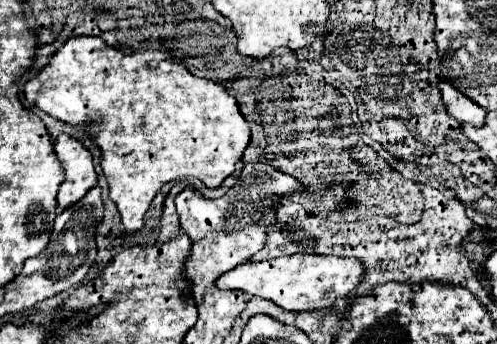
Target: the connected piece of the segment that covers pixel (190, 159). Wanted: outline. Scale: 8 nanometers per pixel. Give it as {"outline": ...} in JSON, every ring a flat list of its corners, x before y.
{"outline":[[69,37,51,61,25,83,23,93,29,103,35,103,35,107,47,115,77,125,93,135,103,153,101,167,109,183,109,197,115,201,129,233,135,233,145,225,143,217,165,183,193,175,207,187,219,187,225,177,233,175,249,143,247,121,243,119,237,101,227,95,221,85,191,75,163,51,123,53,103,43,101,37]]}

